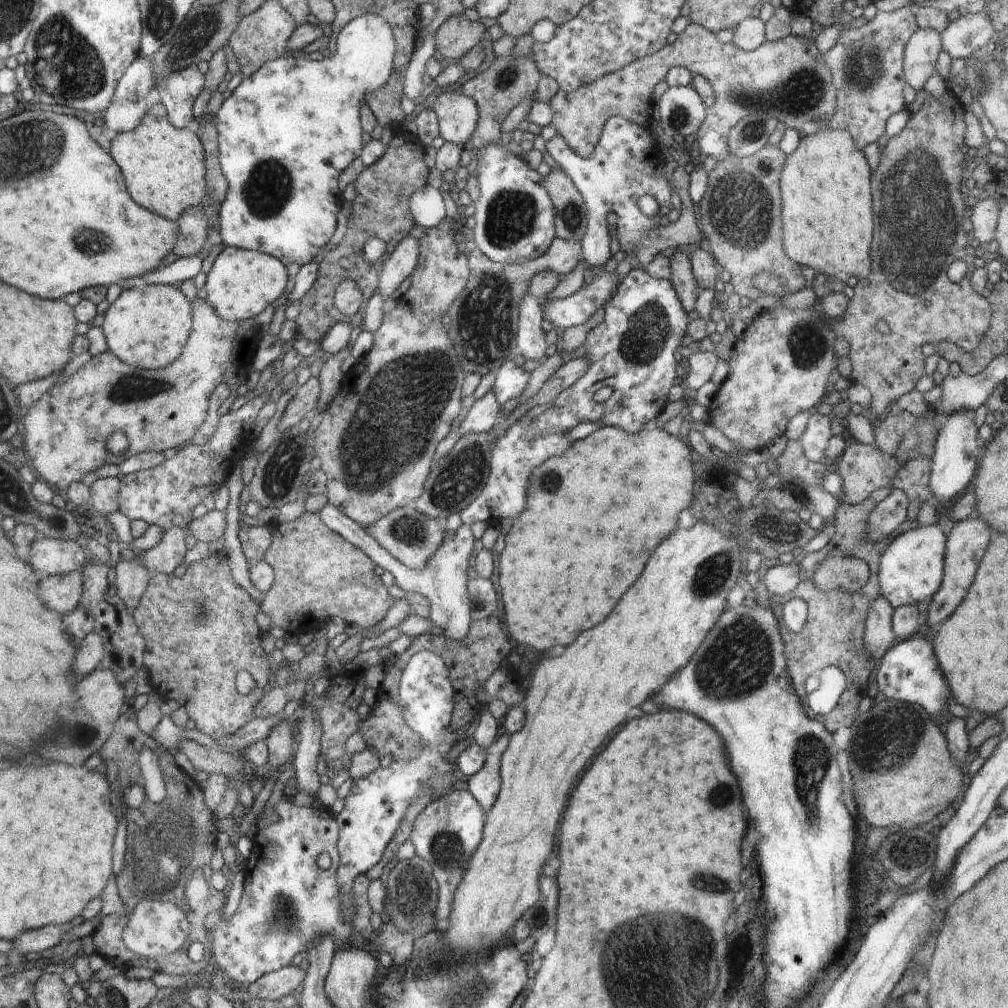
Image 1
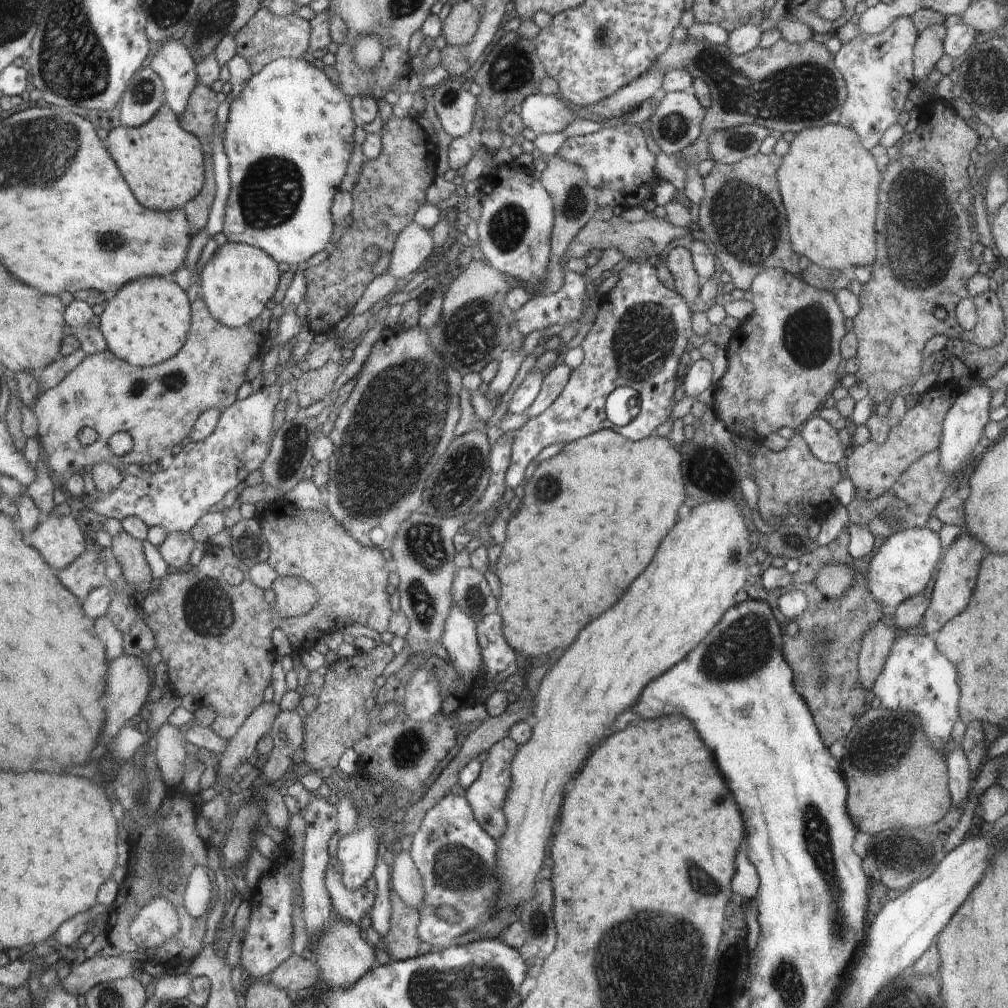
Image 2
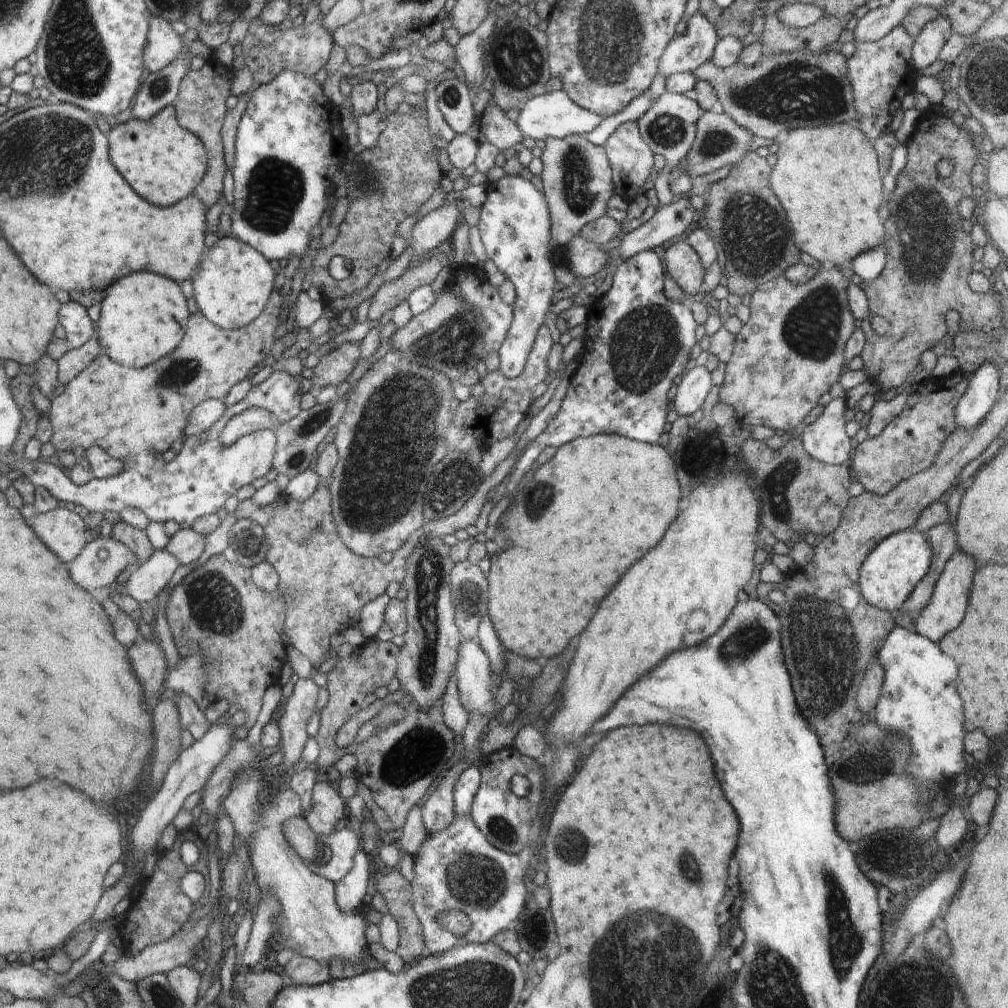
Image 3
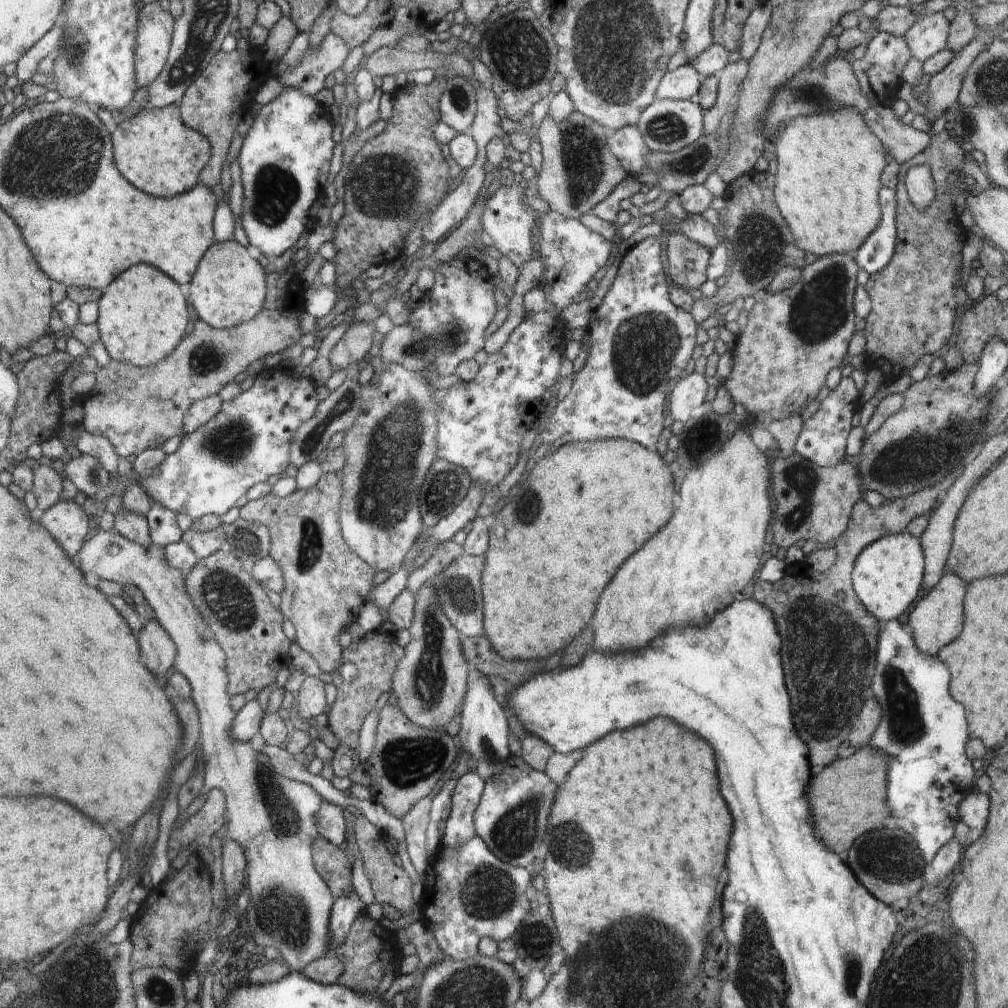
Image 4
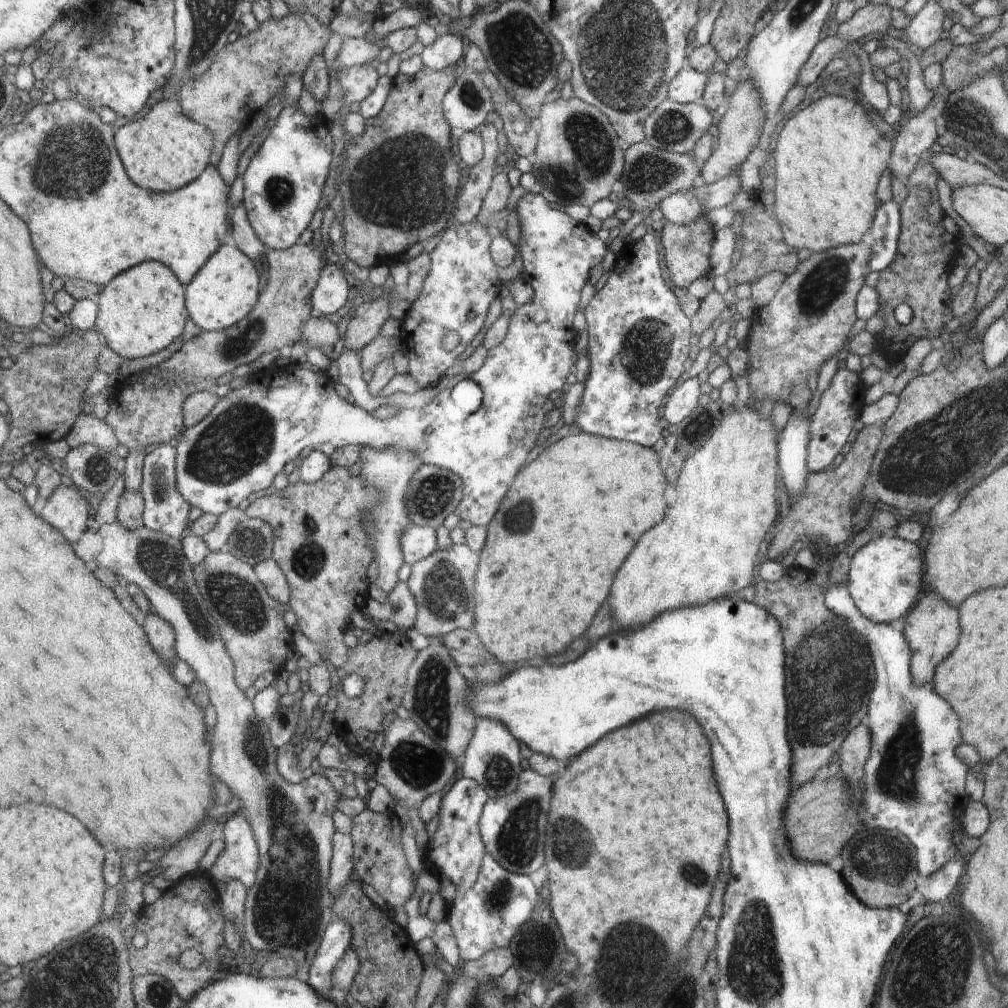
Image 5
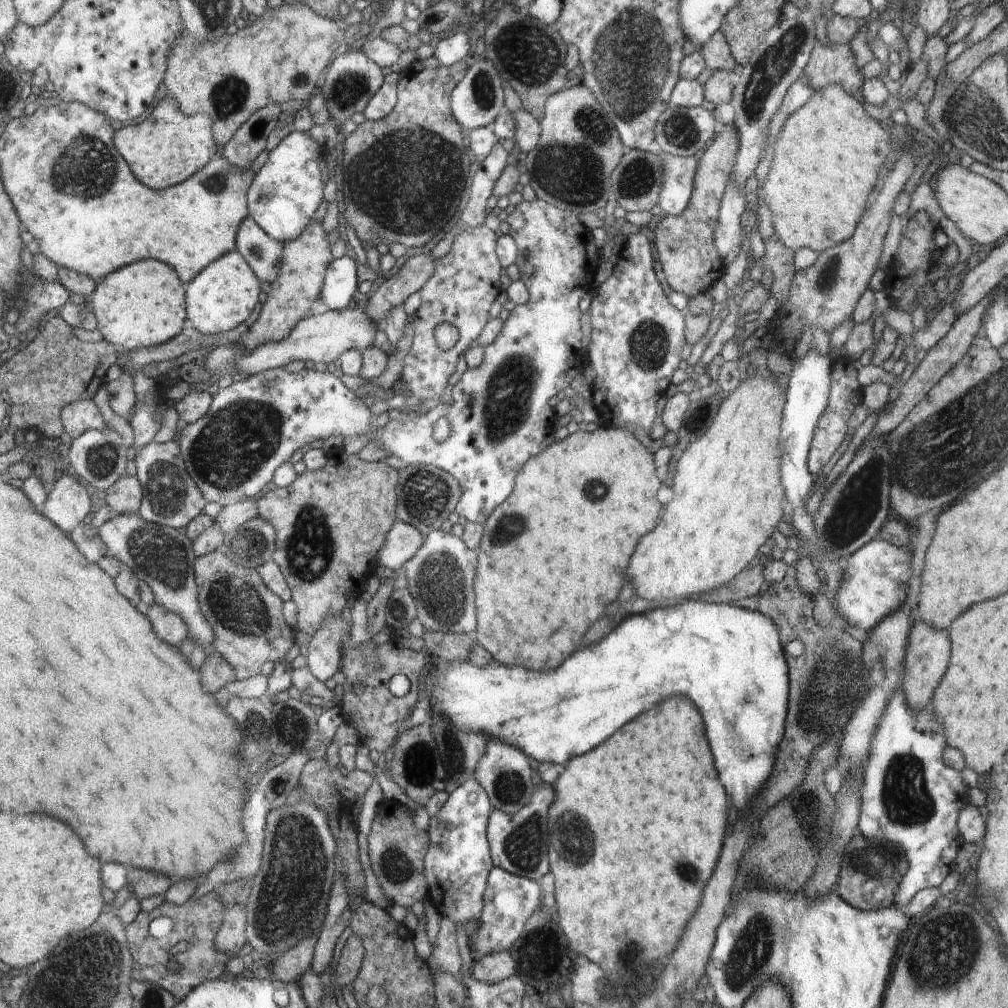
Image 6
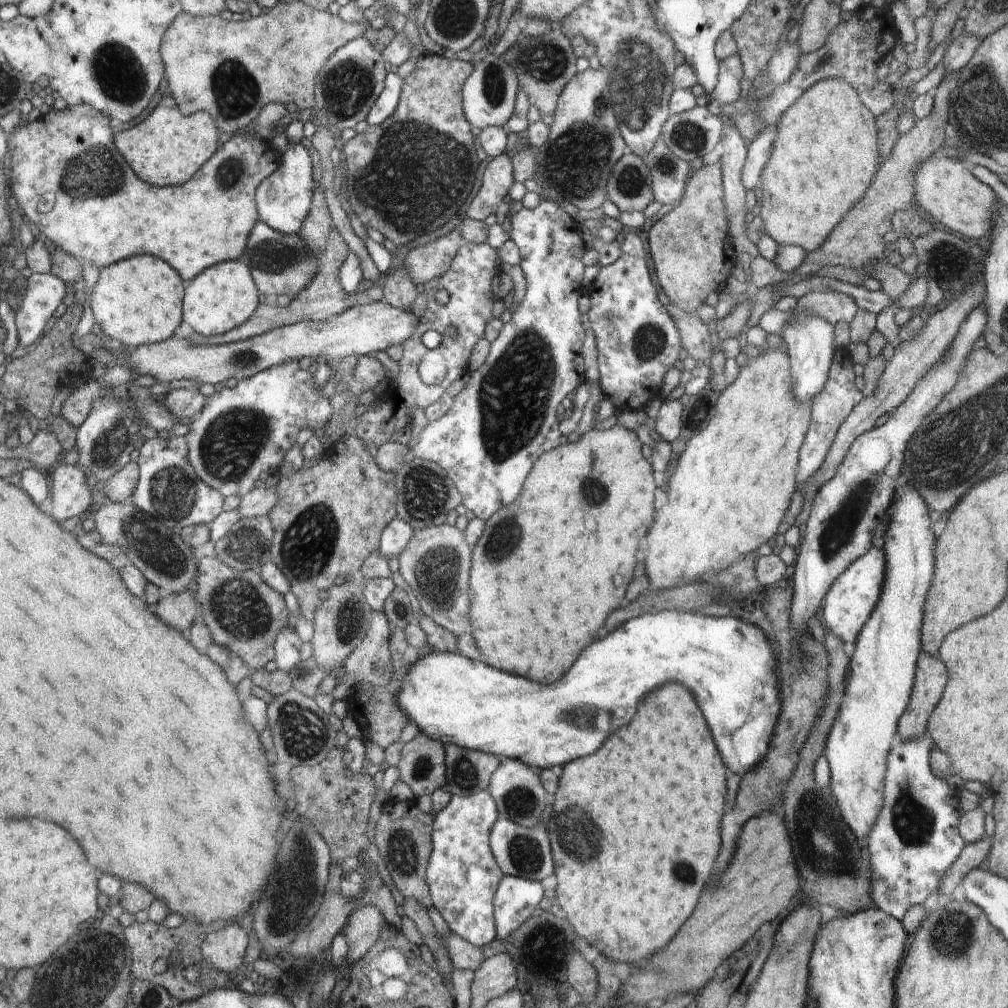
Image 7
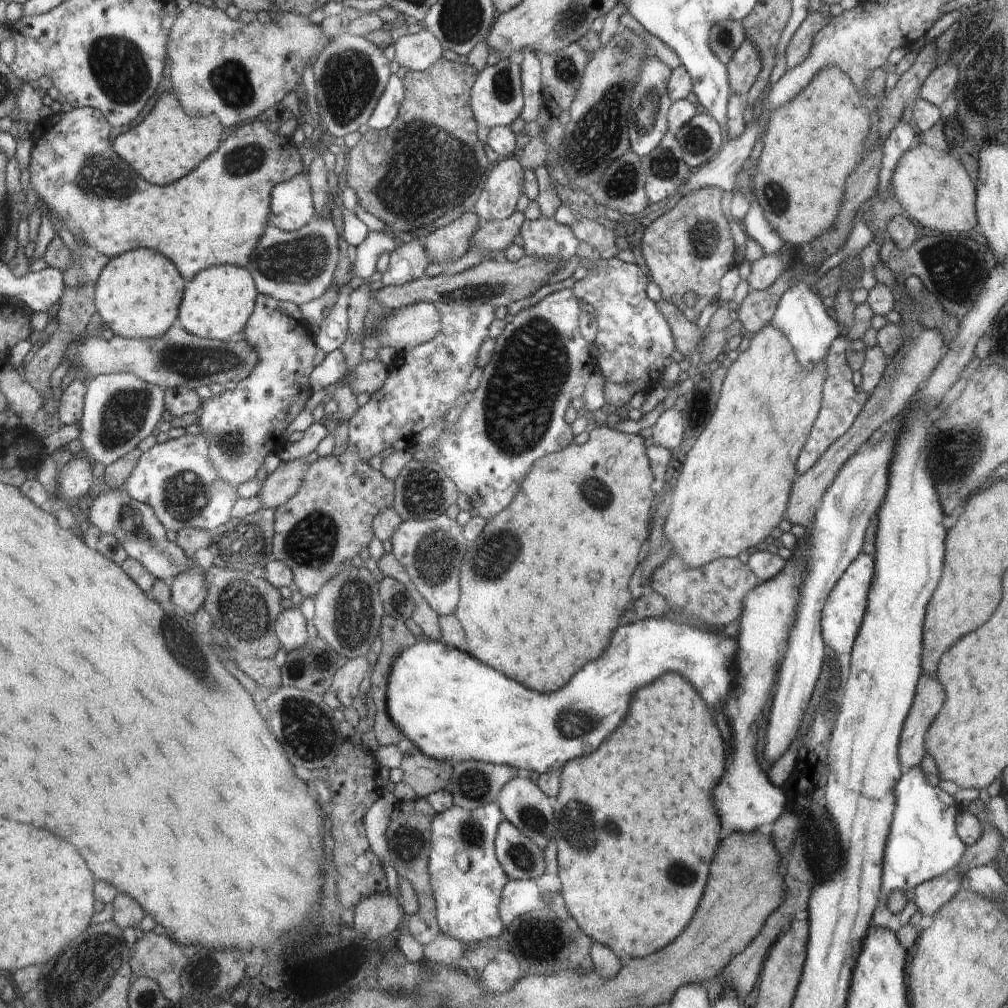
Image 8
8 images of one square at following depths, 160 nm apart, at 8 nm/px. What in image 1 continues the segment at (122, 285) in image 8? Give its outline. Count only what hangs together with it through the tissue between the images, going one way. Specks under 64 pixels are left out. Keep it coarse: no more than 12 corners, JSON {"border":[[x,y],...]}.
{"border":[[172,285],[123,290],[101,325],[142,368],[181,356],[190,302]]}

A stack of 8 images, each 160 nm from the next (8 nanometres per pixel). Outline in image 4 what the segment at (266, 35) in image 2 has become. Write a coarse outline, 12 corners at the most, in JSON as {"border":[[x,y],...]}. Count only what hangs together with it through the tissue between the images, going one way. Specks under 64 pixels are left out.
{"border":[[330,32],[318,52],[308,48],[291,72],[275,76],[286,87],[316,96],[326,76],[350,50]]}

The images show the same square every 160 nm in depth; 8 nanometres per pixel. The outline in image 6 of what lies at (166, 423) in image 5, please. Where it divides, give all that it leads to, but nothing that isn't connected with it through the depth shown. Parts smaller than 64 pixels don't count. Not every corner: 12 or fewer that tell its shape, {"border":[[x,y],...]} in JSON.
{"border":[[322,223],[282,243],[277,279],[236,343],[289,336],[334,259]]}

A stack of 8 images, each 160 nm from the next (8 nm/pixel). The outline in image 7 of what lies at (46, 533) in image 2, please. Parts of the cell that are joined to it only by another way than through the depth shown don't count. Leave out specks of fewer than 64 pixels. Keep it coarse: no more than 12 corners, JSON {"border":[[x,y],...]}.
{"border":[[77,465],[52,477],[52,511],[60,522],[90,508],[90,488]]}

